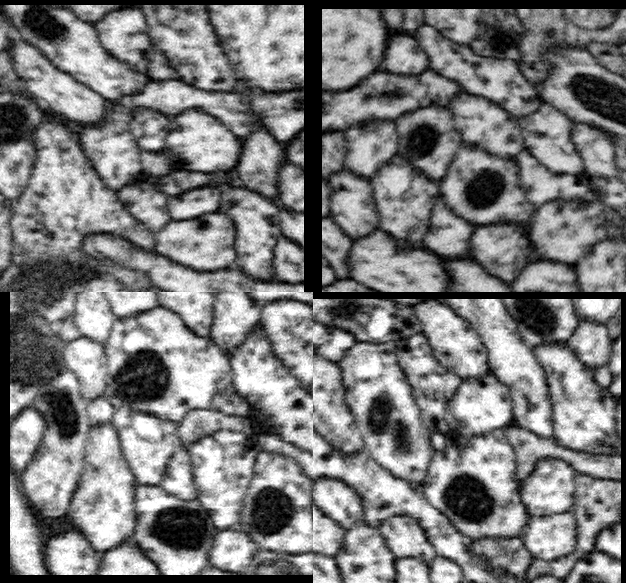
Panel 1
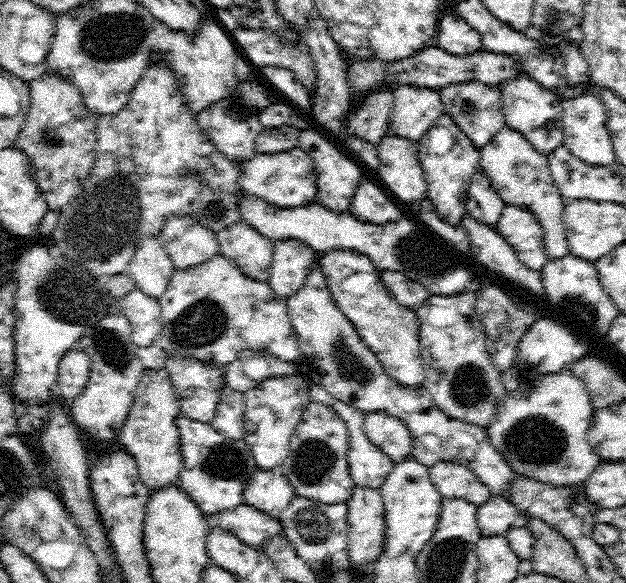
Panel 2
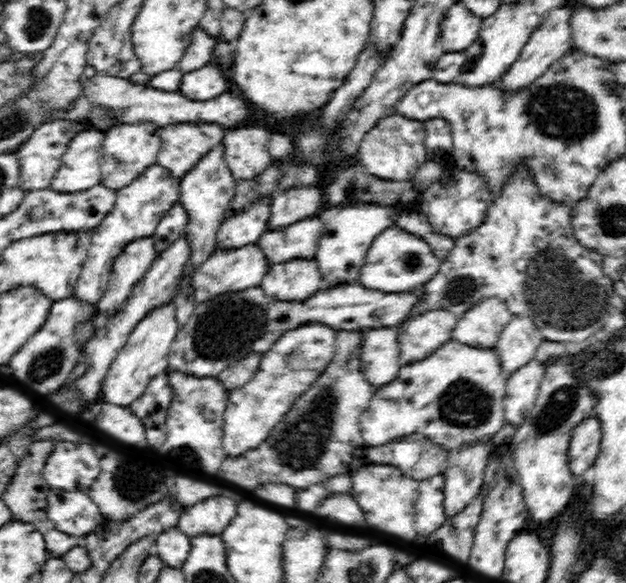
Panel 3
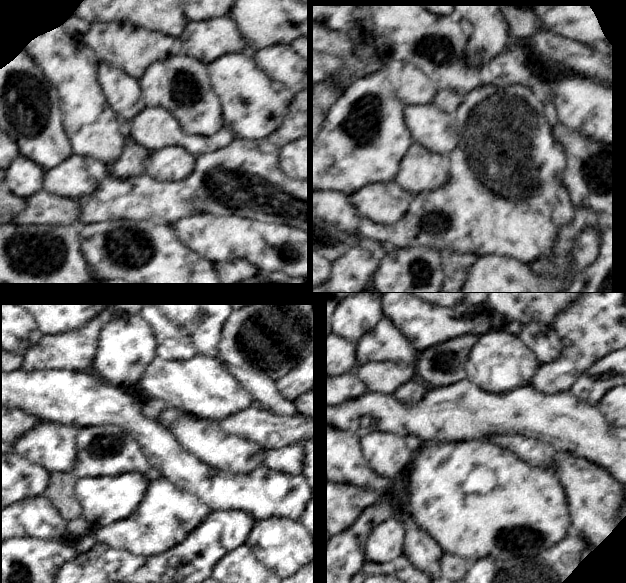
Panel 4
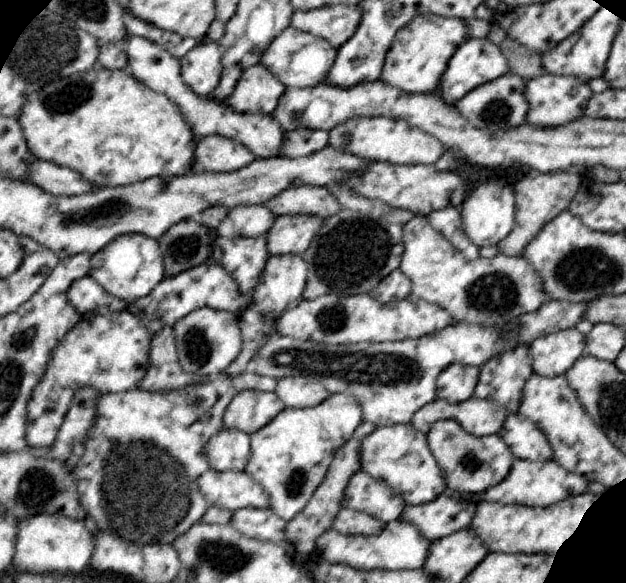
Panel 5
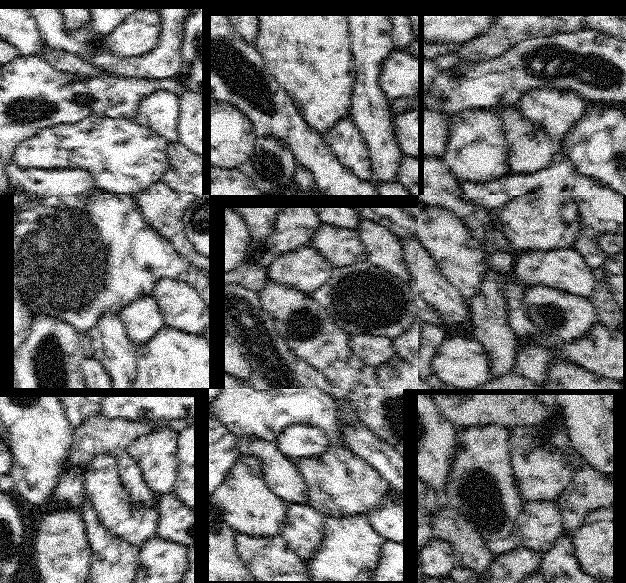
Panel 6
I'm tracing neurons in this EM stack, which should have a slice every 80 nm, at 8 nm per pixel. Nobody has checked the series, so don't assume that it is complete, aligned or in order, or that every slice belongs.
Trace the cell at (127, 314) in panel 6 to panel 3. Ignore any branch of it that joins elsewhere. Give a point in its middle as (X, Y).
(480, 325)

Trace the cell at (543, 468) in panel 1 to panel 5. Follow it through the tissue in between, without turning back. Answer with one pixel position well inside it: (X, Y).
(614, 207)

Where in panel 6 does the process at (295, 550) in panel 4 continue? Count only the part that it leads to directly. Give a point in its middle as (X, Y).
(476, 151)

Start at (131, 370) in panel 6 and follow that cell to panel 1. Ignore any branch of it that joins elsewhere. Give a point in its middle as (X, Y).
(94, 319)

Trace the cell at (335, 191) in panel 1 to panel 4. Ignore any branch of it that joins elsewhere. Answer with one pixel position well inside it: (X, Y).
(348, 386)

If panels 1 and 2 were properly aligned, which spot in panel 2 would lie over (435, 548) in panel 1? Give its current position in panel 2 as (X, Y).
(491, 486)

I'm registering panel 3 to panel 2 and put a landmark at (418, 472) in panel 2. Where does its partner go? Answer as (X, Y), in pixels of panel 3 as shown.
(242, 507)

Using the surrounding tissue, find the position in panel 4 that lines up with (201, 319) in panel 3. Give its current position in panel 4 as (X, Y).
(261, 364)

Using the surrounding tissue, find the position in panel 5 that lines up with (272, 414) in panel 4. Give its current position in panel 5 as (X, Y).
(339, 177)

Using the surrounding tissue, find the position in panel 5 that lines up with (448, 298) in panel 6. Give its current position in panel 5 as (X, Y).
(424, 184)

